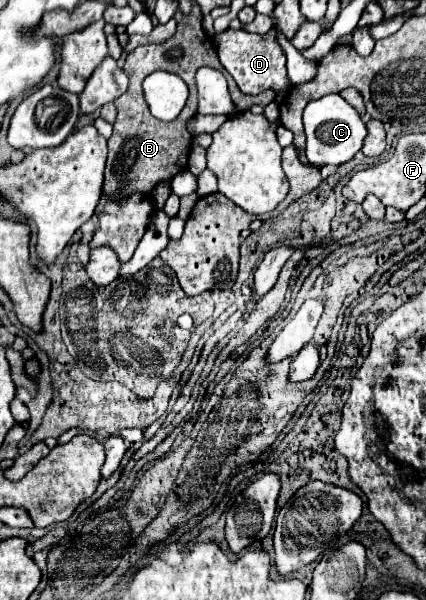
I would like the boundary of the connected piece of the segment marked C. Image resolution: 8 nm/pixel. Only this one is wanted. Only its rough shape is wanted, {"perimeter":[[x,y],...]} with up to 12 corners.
{"perimeter":[[340,95],[306,105],[306,157],[342,165],[366,127]]}

